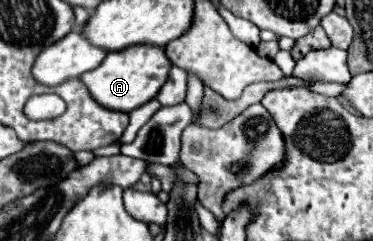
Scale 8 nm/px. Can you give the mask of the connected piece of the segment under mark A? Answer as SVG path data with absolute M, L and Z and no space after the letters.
M132 45L130 49L108 53L108 61L104 61L100 69L92 69L92 73L84 73L84 77L80 79L84 85L88 85L88 91L96 101L100 101L100 105L130 113L156 97L160 87L166 83L170 69L172 63L162 47Z

